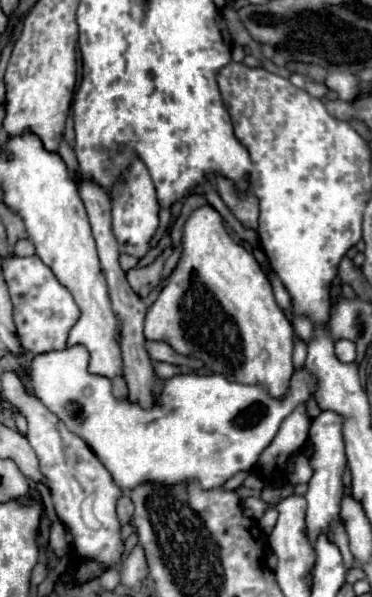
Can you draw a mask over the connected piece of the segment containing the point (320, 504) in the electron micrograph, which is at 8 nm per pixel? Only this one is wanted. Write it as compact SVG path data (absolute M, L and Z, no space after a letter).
M330 410L322 412L318 418L312 420L310 428L310 440L314 444L314 454L310 458L310 464L314 468L314 476L308 482L308 510L306 510L306 524L308 524L308 536L312 542L316 542L318 534L328 534L332 540L330 522L340 518L340 500L342 500L342 474L346 468L346 452L344 452L344 440L342 440L342 418Z

